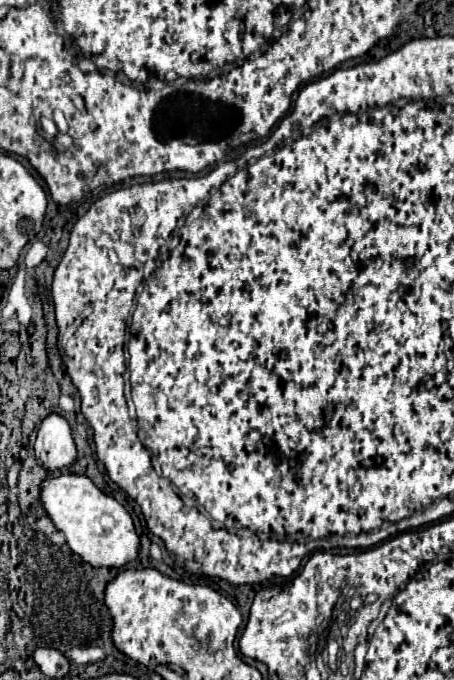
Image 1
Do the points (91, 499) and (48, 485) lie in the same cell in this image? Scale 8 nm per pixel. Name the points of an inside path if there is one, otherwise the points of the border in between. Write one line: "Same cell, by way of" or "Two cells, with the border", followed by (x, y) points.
Same cell, by way of (69, 500)

